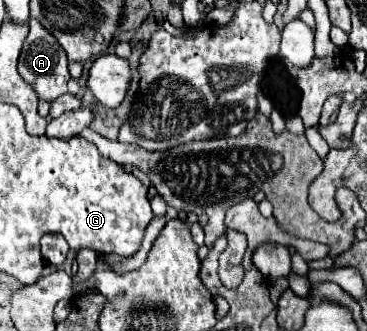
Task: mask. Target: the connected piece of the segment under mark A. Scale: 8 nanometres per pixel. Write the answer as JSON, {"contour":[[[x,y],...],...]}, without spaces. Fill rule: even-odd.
{"contour":[[[29,20],[29,26],[31,26],[31,30],[29,30],[29,36],[19,54],[17,70],[19,70],[21,78],[25,82],[29,82],[29,86],[33,86],[39,100],[53,102],[55,98],[59,98],[61,94],[67,92],[67,82],[71,80],[69,70],[67,70],[67,54],[65,54],[65,50],[61,50],[61,46],[53,38],[53,34],[49,34],[37,20]]]}

